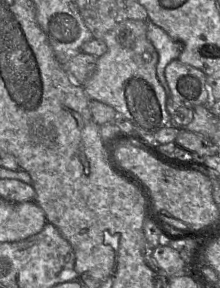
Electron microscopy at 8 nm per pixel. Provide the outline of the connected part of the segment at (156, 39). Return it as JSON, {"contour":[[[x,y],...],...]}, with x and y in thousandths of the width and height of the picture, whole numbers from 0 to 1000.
{"contour":[[[682,69],[664,73],[664,90],[668,132],[718,184],[718,215],[709,226],[714,271],[745,302],[759,333],[777,330],[750,271],[750,236],[782,208],[814,201],[823,184],[818,153]]]}

